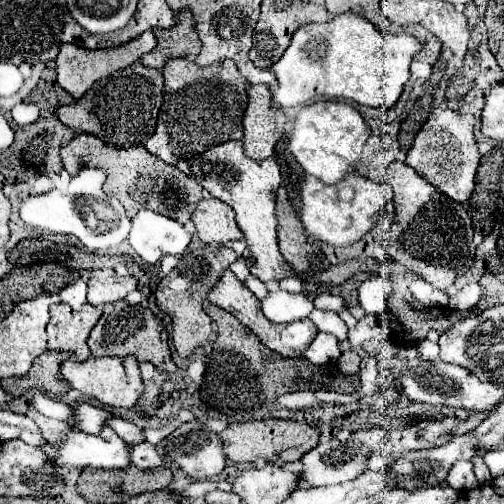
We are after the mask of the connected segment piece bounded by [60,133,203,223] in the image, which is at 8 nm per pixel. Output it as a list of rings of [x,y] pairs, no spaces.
[[[79,133],[61,148],[62,163],[66,171],[75,175],[83,166],[94,166],[107,173],[107,181],[103,191],[121,202],[127,211],[127,217],[135,217],[141,209],[157,211],[169,219],[179,223],[189,221],[191,213],[195,211],[197,203],[201,201],[203,187],[197,185],[193,179],[185,177],[177,167],[163,163],[155,155],[151,155],[145,147],[109,147],[101,139],[89,133]]]

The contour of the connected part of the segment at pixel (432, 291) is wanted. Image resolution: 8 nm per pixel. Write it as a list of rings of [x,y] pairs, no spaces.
[[[422,280],[413,282],[410,287],[410,292],[424,307],[439,309],[439,307],[447,307],[449,299],[447,295],[435,288],[429,283]]]

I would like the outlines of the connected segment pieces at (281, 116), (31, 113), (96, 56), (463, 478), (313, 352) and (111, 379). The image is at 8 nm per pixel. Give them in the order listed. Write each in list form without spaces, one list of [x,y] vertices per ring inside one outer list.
[[[267,85],[249,87],[249,105],[243,117],[243,145],[245,153],[255,161],[269,159],[275,151],[277,141],[283,135],[287,117],[281,109],[273,107],[271,91]]]
[[[19,103],[11,109],[11,117],[13,121],[23,127],[23,125],[30,125],[39,117],[40,110],[31,103]]]
[[[145,31],[141,37],[135,37],[133,41],[125,43],[125,45],[119,45],[119,47],[111,47],[111,49],[95,49],[95,51],[89,51],[89,49],[83,49],[83,47],[77,47],[77,45],[61,45],[61,51],[57,55],[57,83],[75,99],[83,97],[83,93],[99,79],[103,77],[109,77],[111,73],[119,71],[119,69],[125,69],[127,65],[131,65],[133,61],[139,61],[141,55],[153,51],[157,45],[157,39],[153,35],[153,31]]]
[[[457,461],[457,463],[451,467],[451,471],[449,471],[449,475],[447,475],[445,481],[447,481],[453,489],[457,489],[459,493],[461,493],[461,491],[467,491],[467,489],[473,489],[473,487],[479,485],[479,481],[477,481],[475,475],[473,475],[473,465],[471,465],[471,461]]]
[[[317,333],[313,343],[309,345],[309,349],[305,351],[305,357],[311,363],[317,363],[317,365],[325,365],[325,363],[337,361],[341,357],[337,339],[333,335],[329,335],[329,333]]]
[[[91,357],[83,363],[69,359],[61,365],[61,375],[71,383],[73,389],[81,391],[85,397],[97,399],[99,403],[113,409],[135,407],[135,403],[141,399],[145,389],[139,373],[139,363],[135,357],[99,357],[99,359]]]

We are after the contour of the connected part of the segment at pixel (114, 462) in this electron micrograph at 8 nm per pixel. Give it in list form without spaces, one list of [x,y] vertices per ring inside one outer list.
[[[69,427],[69,431],[63,433],[57,443],[55,441],[45,441],[41,445],[41,451],[45,453],[47,461],[51,461],[55,465],[55,469],[65,469],[65,471],[73,471],[73,469],[81,471],[85,467],[123,469],[123,467],[129,465],[129,449],[125,447],[121,437],[111,427],[103,427],[99,435],[85,433],[79,427]]]

